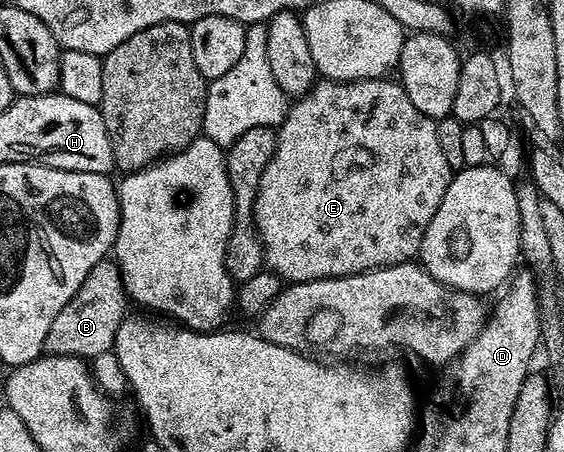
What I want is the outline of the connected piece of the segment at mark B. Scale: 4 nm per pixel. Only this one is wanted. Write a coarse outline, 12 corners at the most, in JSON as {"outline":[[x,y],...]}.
{"outline":[[112,259],[83,286],[47,330],[54,356],[112,353],[127,309]]}

